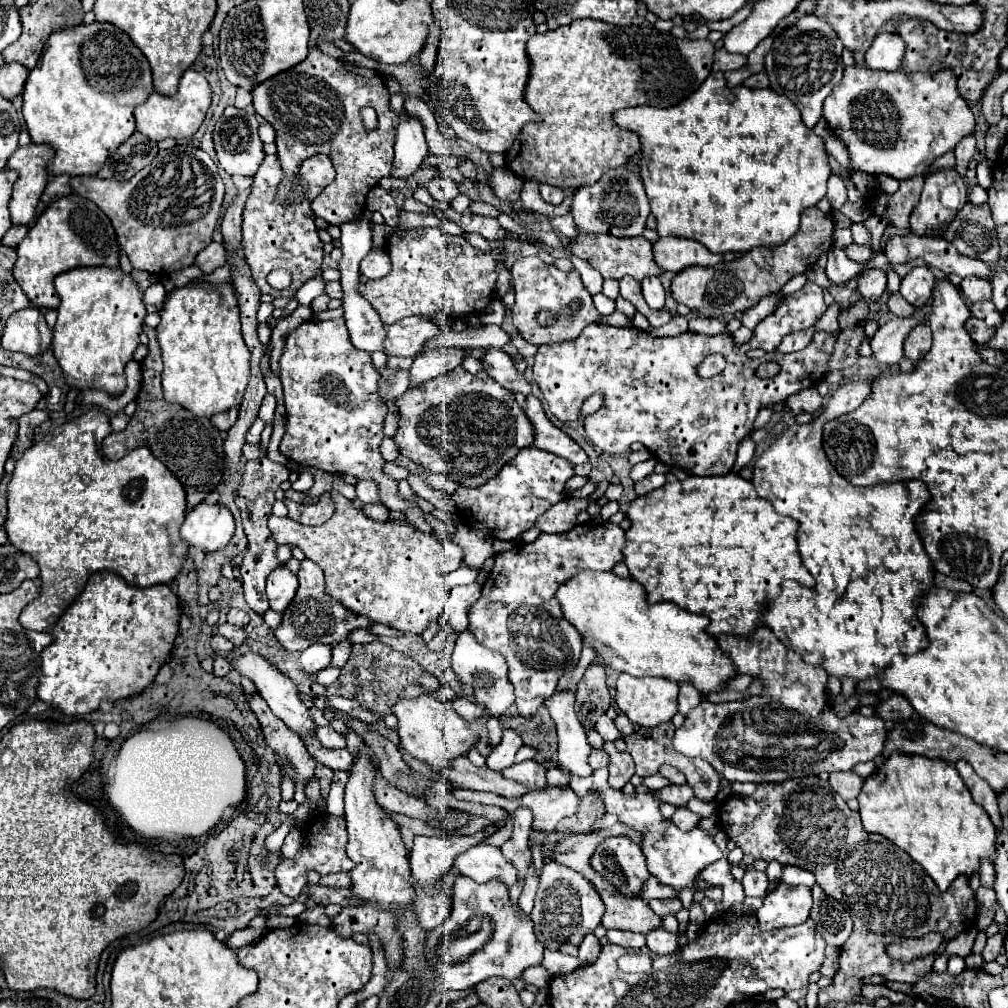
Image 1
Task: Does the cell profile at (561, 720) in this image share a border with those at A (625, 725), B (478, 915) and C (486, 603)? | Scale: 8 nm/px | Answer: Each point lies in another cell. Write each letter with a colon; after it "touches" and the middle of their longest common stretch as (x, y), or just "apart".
A: apart
B: apart
C: touches (549, 696)

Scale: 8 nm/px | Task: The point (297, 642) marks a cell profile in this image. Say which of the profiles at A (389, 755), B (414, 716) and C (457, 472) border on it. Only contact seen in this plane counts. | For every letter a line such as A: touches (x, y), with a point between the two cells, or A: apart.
A: apart
B: apart
C: apart

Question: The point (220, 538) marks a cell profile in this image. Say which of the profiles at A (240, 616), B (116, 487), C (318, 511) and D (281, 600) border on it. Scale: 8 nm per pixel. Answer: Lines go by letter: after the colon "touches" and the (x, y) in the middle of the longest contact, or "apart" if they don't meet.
A: apart
B: touches (179, 534)
C: apart
D: apart

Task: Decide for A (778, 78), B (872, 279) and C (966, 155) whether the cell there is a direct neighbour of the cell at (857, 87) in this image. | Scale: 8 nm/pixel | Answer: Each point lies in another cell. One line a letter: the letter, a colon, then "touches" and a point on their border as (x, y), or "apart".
A: touches (831, 91)
B: apart
C: touches (961, 139)

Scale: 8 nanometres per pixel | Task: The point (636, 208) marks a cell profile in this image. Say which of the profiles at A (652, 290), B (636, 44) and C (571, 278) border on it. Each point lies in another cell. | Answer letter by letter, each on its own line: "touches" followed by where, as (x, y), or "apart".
A: apart
B: touches (601, 176)
C: apart

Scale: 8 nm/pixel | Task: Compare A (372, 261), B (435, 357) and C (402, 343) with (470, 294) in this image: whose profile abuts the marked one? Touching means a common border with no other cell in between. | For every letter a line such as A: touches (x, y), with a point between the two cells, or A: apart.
A: touches (390, 264)
B: apart
C: touches (409, 316)

